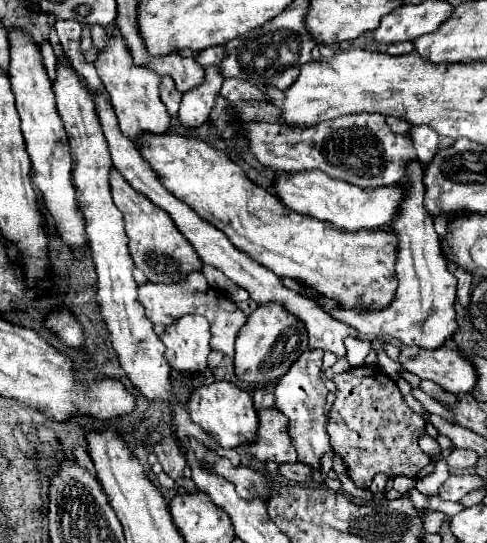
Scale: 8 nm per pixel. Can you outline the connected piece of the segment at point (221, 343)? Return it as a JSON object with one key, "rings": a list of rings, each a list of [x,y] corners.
{"rings":[[[199,271],[189,273],[185,281],[179,281],[175,285],[157,285],[157,283],[147,281],[139,285],[139,301],[145,307],[145,315],[151,319],[151,323],[161,323],[165,327],[187,313],[203,315],[211,323],[211,349],[219,349],[227,357],[233,357],[235,337],[247,321],[245,313],[237,309],[237,305],[231,303],[223,293],[211,289]]]}

